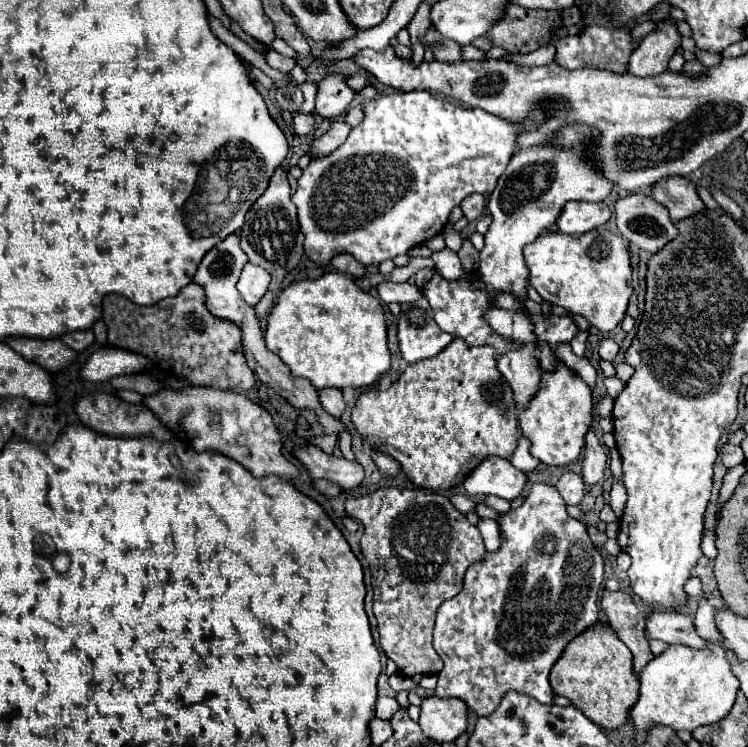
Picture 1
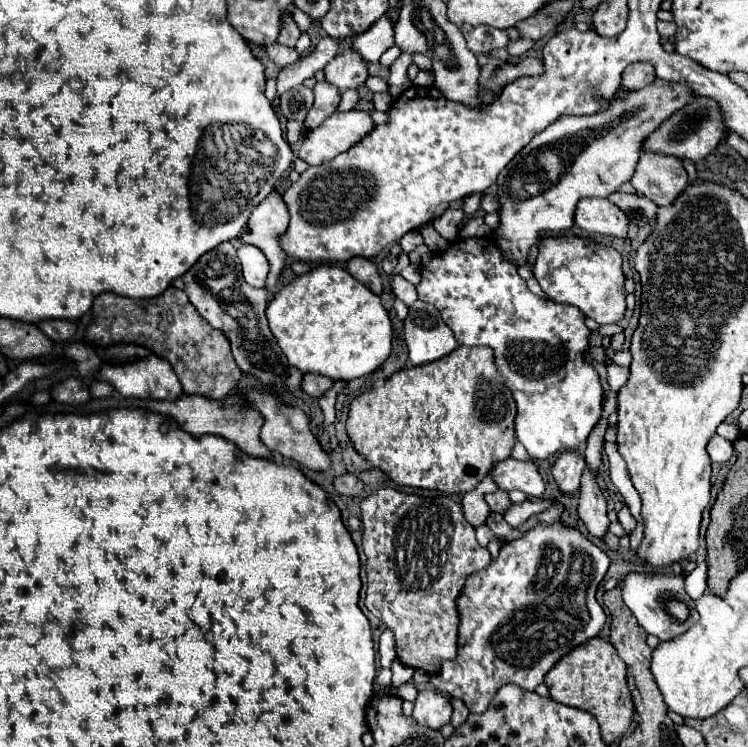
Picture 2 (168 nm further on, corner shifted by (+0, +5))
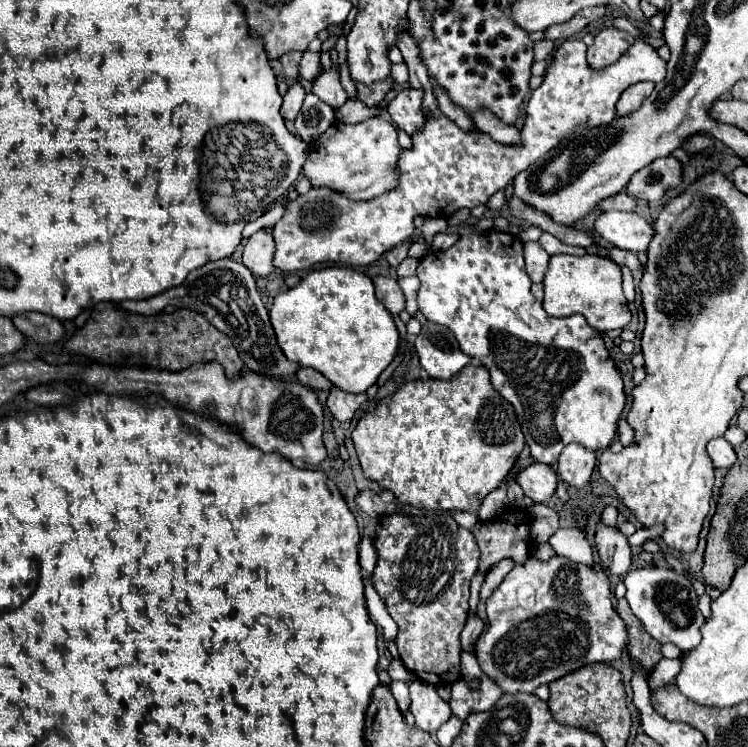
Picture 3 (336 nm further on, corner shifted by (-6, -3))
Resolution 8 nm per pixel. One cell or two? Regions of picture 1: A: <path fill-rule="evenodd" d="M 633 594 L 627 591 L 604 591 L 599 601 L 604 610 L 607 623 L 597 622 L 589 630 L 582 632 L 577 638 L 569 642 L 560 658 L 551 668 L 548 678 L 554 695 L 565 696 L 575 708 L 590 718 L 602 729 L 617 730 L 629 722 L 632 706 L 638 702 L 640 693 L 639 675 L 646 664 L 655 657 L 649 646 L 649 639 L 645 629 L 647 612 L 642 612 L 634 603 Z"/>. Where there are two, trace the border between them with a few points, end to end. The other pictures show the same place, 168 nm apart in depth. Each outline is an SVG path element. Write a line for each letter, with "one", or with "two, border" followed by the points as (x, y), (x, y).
A: two, border (607, 622), (617, 635), (617, 638), (629, 650), (632, 659), (632, 670), (638, 677)

